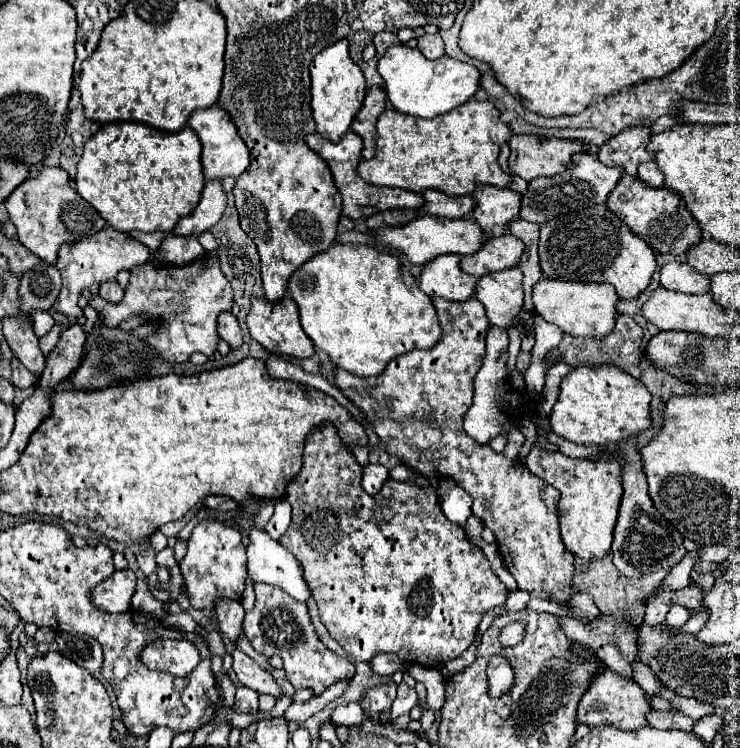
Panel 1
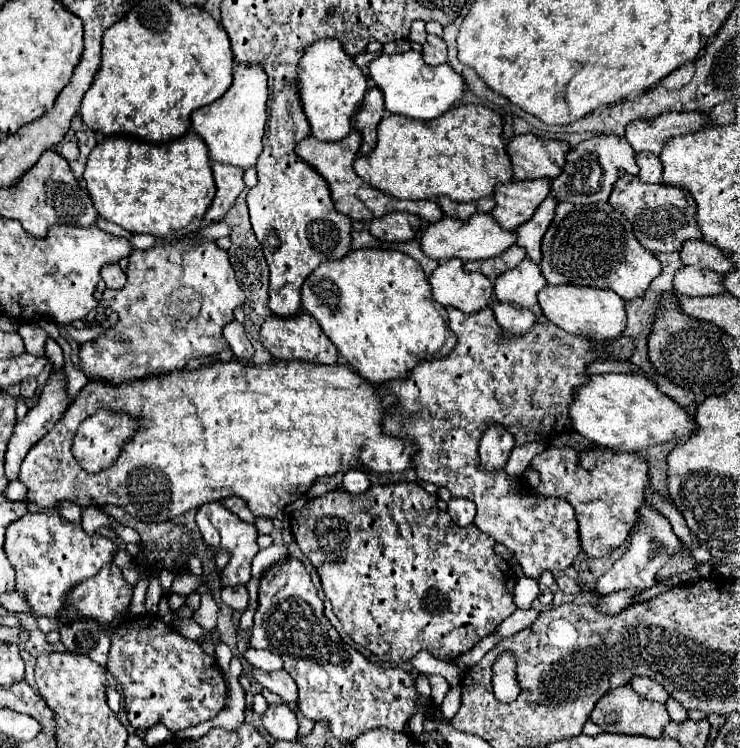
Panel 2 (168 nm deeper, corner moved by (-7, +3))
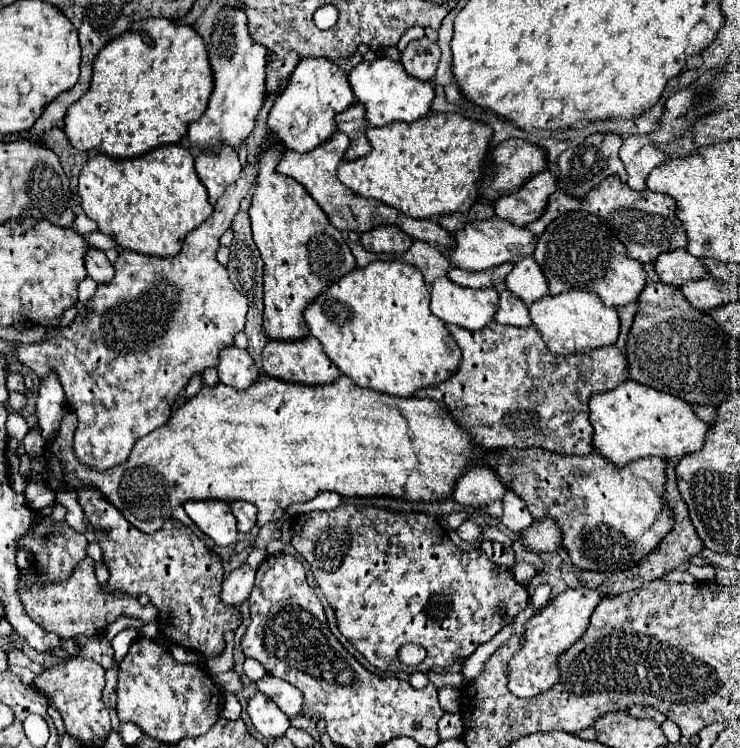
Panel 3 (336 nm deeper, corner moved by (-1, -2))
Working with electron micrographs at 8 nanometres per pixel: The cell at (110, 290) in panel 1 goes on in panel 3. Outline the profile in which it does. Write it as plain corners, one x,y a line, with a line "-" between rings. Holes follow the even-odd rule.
95,247
89,249
89,253
85,257
85,267
87,267
89,277
95,279
99,285
109,283
113,279
113,275
115,275
115,269
109,263
109,259
105,257
105,253
101,249
95,249

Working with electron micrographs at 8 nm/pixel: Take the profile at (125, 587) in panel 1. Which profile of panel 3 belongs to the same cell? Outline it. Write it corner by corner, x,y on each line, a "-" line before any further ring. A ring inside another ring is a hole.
85,557
67,581
61,581
57,585
35,583
27,591
19,587
19,593
21,603
25,605
25,613
33,621
37,621
37,625
41,625
45,631
51,631
61,639
75,635
101,635
107,629
107,625
111,625
121,615
137,617
144,623
158,621
158,610
153,605
143,606
137,601
137,597
131,597
127,593
105,591
105,587
95,577
95,561
91,557

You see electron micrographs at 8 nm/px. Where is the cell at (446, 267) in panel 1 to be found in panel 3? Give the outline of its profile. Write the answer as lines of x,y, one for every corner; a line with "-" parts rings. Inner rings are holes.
439,277
431,285
431,311
445,323
453,323
471,331
483,329
493,321
499,293
493,287
471,289

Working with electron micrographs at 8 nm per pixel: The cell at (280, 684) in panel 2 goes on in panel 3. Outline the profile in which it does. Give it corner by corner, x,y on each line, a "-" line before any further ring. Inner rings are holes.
265,675
263,679
257,681
257,687
261,693
265,693
271,701
275,701
283,713
287,713
287,717
295,717
301,711
301,693
287,681
277,679
273,675

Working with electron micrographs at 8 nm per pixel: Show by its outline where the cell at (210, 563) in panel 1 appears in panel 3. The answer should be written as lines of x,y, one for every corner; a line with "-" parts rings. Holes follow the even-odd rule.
189,501
183,505
191,521
217,545
235,545
237,527
235,517
225,501

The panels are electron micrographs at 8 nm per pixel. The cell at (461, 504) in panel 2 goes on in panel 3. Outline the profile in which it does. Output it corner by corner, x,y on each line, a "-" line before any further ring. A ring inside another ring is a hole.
467,519
467,521
463,521
463,523
455,529
455,533
457,533
463,541
473,543
473,541
477,541
477,539
479,539
481,529
479,529
479,525
477,525
473,519

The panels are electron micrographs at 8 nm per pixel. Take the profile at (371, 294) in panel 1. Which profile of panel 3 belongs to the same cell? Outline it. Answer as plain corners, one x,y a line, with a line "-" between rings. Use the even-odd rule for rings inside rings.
373,261
367,267
355,267
307,305
305,321
309,333
321,341
325,353
343,375
351,377
355,385
379,393
411,397
417,389
449,379
461,361
461,351
445,323
439,317
433,317
429,309
429,289
421,271
409,263

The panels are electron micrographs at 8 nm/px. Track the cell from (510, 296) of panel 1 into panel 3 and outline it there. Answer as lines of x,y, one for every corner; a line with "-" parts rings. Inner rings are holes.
527,255
519,263
515,263
513,271
505,279
505,289
511,291
513,295
517,295
527,307
549,293
547,281
531,255

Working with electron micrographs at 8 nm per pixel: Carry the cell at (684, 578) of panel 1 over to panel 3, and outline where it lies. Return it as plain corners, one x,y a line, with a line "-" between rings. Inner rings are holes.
633,705
633,707
629,709
629,713
631,713
633,717
641,717
641,719
653,719
653,721
657,721
659,725
665,721
665,715
663,715
661,711
653,709
653,707
645,707
645,705

